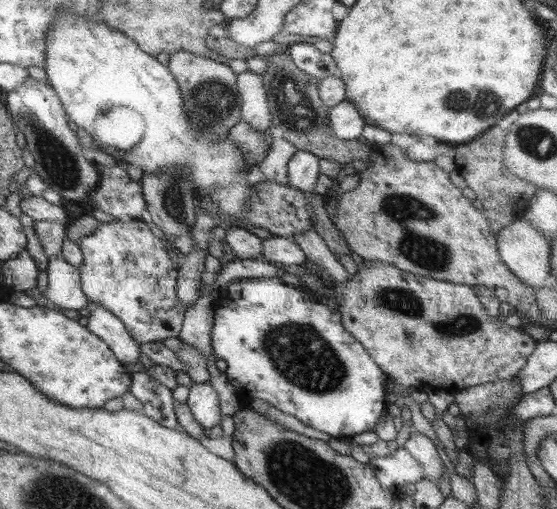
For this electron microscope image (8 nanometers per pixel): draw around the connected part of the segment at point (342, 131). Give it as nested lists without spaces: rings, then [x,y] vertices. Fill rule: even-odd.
[[[345,100],[329,109],[329,124],[337,138],[358,140],[367,123],[358,109]]]

